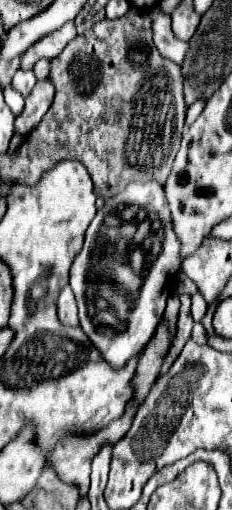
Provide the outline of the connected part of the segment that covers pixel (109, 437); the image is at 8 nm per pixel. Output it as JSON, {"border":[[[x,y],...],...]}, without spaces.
{"border":[[[129,402],[121,420],[115,420],[107,428],[103,428],[103,432],[97,432],[93,436],[71,436],[69,440],[61,440],[61,444],[57,444],[57,448],[51,454],[51,466],[59,472],[59,478],[69,484],[77,484],[79,492],[87,492],[91,460],[97,454],[97,448],[101,448],[103,442],[119,442],[127,434],[135,412],[137,410],[133,402]]]}

